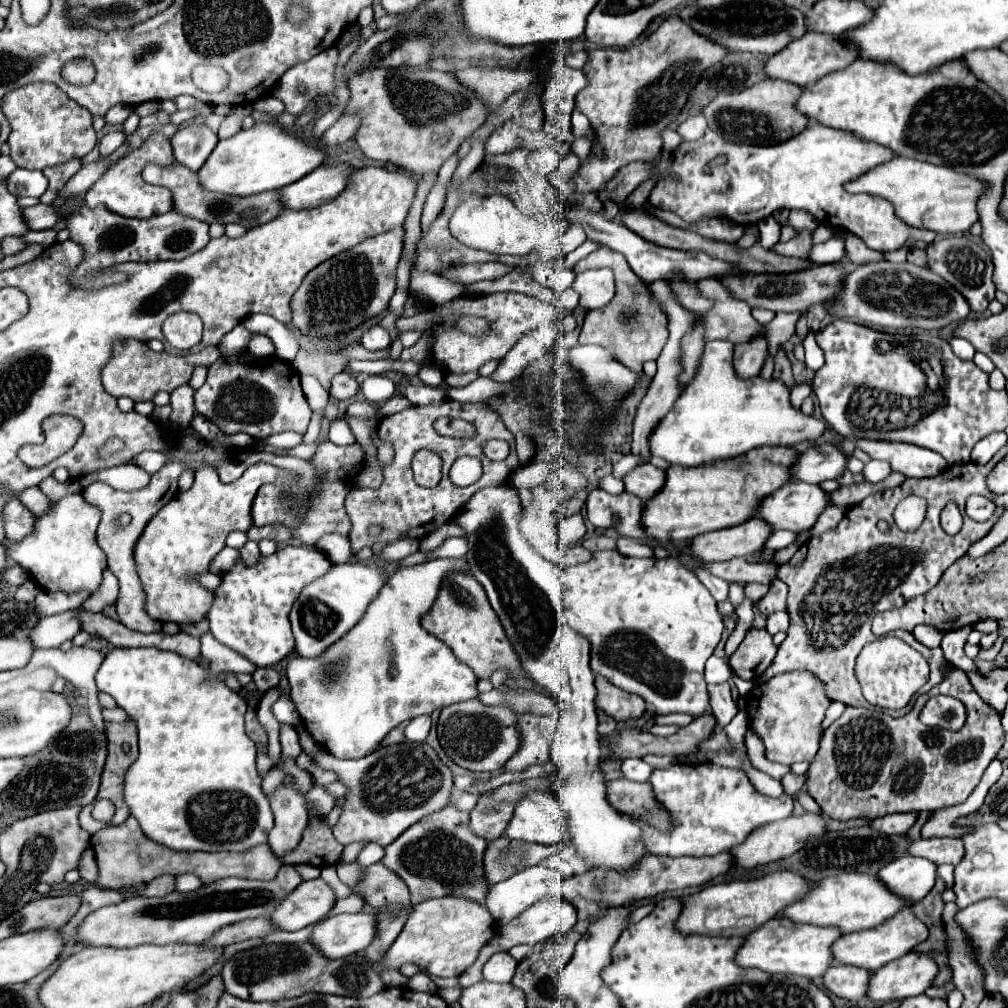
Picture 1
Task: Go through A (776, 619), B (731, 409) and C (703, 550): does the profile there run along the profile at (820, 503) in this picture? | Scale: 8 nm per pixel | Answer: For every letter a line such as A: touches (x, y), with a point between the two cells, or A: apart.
A: apart
B: apart
C: touches (765, 522)

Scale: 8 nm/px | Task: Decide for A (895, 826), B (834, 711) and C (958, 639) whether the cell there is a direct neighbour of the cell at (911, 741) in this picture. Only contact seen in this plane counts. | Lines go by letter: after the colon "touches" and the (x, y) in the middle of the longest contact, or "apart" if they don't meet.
A: touches (893, 813)
B: touches (833, 721)
C: touches (960, 668)

